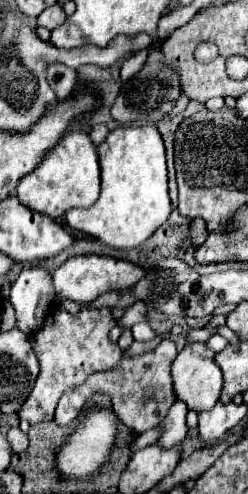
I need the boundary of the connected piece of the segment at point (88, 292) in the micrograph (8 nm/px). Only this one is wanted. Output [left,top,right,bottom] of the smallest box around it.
[52,254,146,304]

